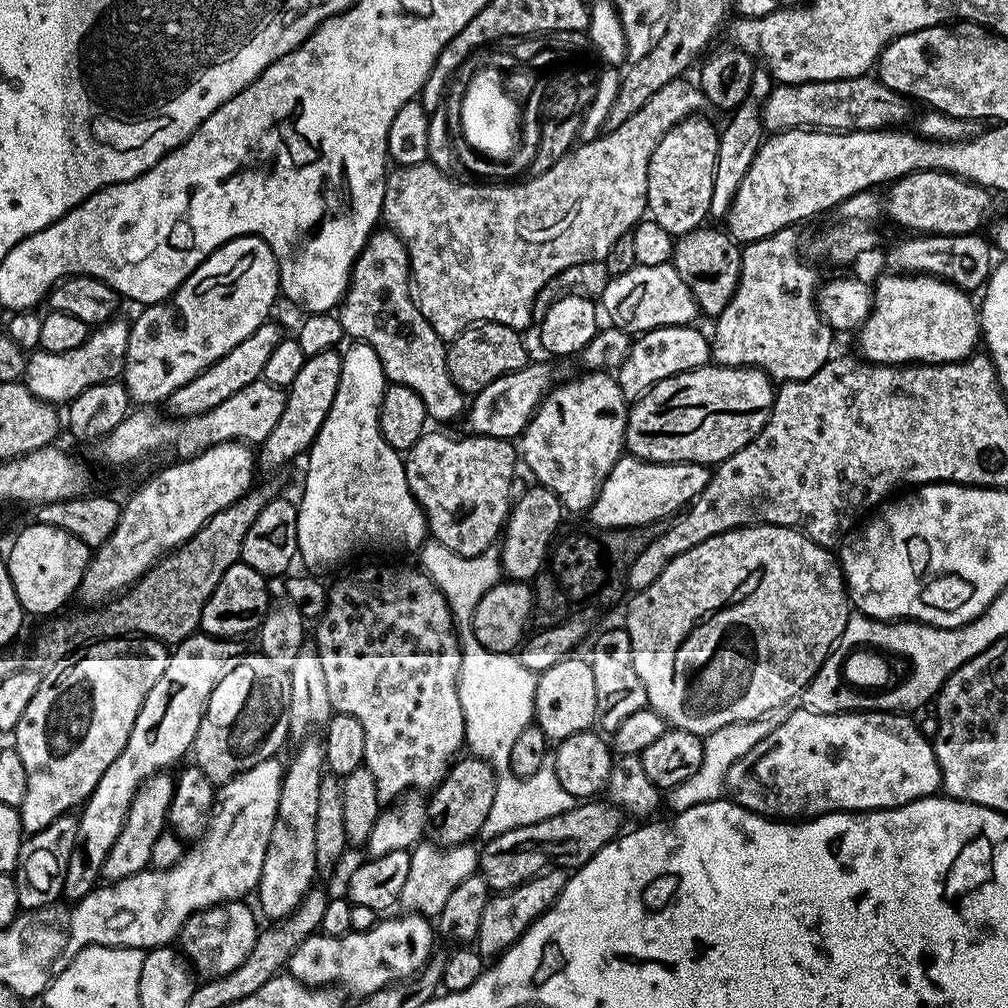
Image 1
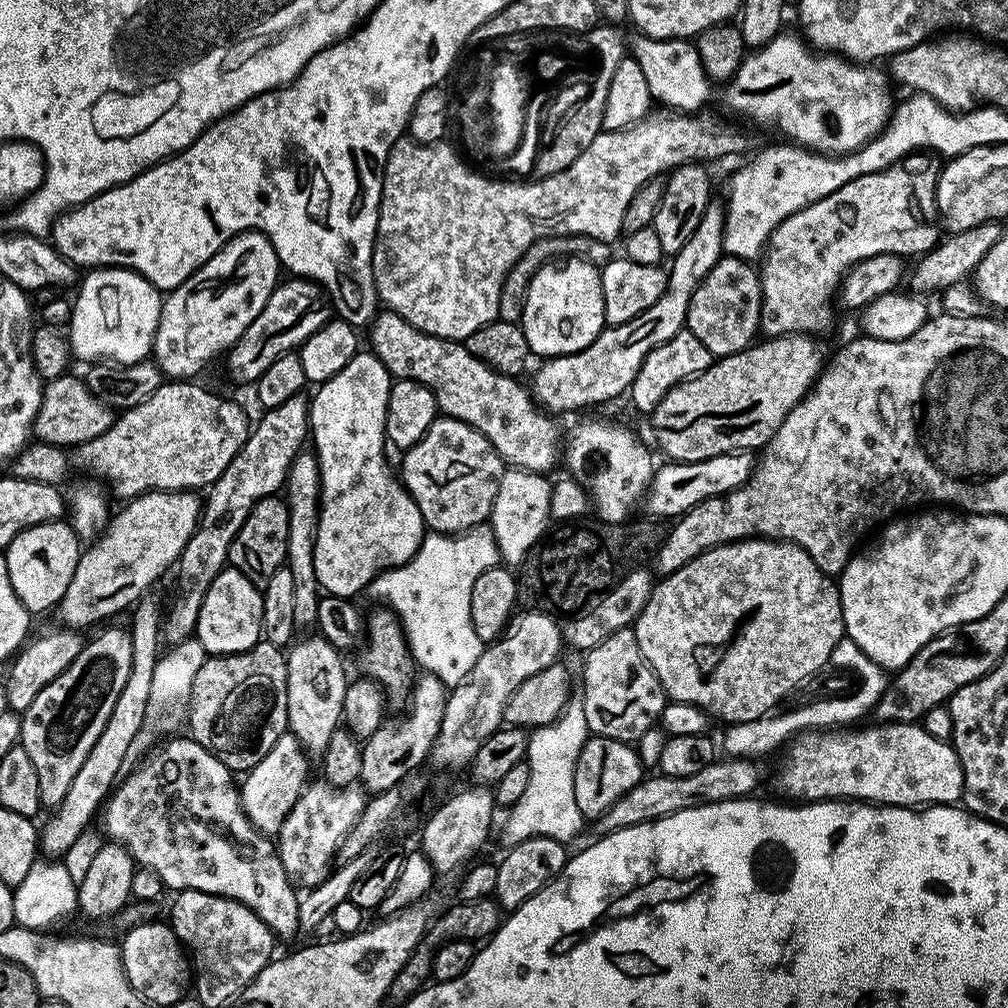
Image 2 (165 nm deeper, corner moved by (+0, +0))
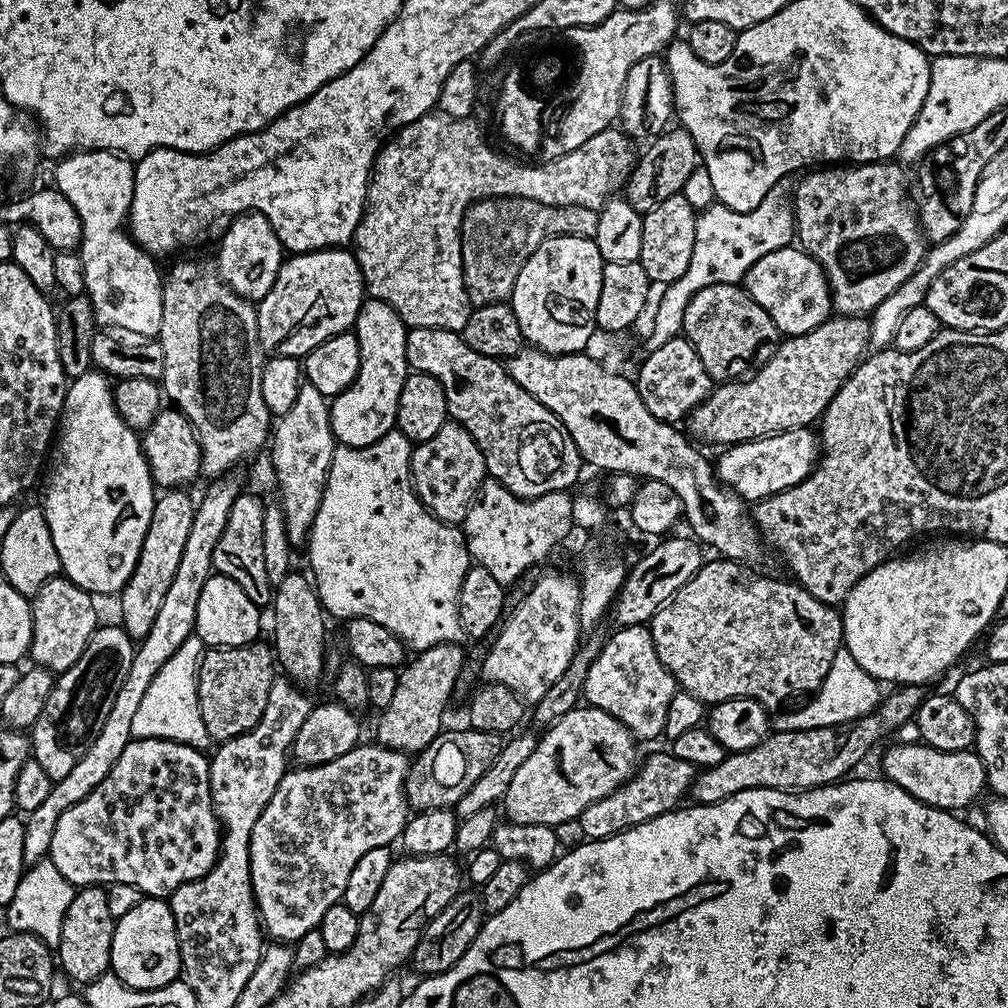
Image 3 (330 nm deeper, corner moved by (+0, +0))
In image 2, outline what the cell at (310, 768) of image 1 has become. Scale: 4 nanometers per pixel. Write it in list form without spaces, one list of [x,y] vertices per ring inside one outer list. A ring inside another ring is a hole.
[[[313,634],[305,640],[297,639],[287,649],[286,659],[286,714],[288,731],[304,747],[309,757],[323,757],[330,743],[330,734],[342,724],[342,698],[346,698],[346,686],[350,679],[344,673],[341,653],[324,636]]]

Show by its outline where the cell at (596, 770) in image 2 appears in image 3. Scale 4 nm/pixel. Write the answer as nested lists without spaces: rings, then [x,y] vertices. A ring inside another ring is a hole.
[[[671,751],[650,753],[645,760],[643,757],[642,763],[625,784],[614,789],[606,798],[586,806],[579,819],[585,837],[590,840],[601,840],[673,811],[683,801],[680,799],[689,795],[692,779],[697,773],[698,769],[690,766],[690,762],[674,758]]]

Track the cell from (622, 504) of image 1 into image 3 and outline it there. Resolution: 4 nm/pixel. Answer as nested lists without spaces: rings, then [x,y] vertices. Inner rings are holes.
[[[811,427],[791,428],[788,432],[725,447],[721,452],[724,453],[714,460],[716,479],[741,500],[755,502],[800,484],[811,474],[818,459],[818,436]]]

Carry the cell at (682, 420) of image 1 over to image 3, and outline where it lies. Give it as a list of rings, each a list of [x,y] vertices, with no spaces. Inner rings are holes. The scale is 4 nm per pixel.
[[[836,314],[806,334],[781,339],[770,362],[763,364],[757,372],[745,379],[724,382],[713,387],[709,396],[686,418],[687,435],[697,441],[705,440],[708,444],[731,446],[772,436],[776,432],[788,432],[791,428],[815,425],[830,406],[834,394],[838,394],[838,390],[848,381],[848,375],[864,359],[870,338],[871,326],[864,316]]]

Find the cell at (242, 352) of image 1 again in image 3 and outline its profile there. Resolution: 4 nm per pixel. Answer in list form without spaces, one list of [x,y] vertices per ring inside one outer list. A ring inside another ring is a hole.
[[[343,247],[319,248],[316,252],[292,254],[274,278],[274,286],[258,302],[258,338],[268,356],[303,358],[326,338],[349,331],[366,299],[364,279],[355,255]]]

